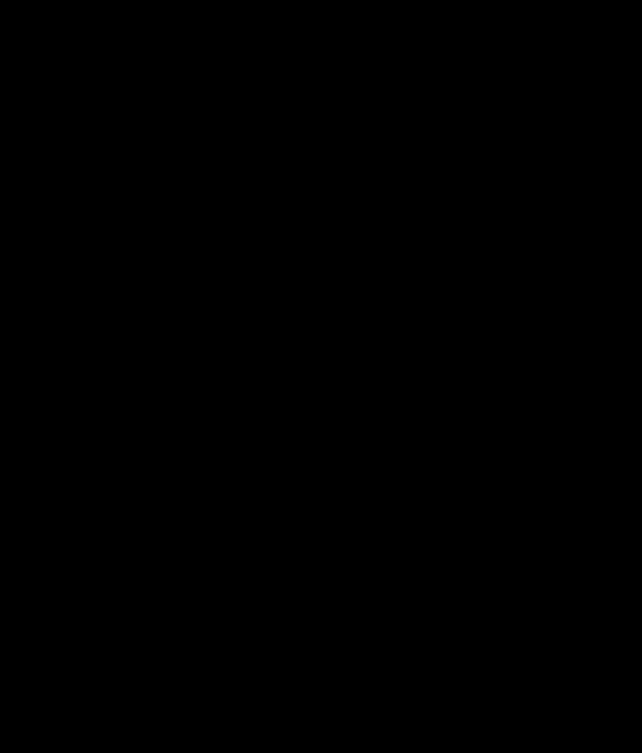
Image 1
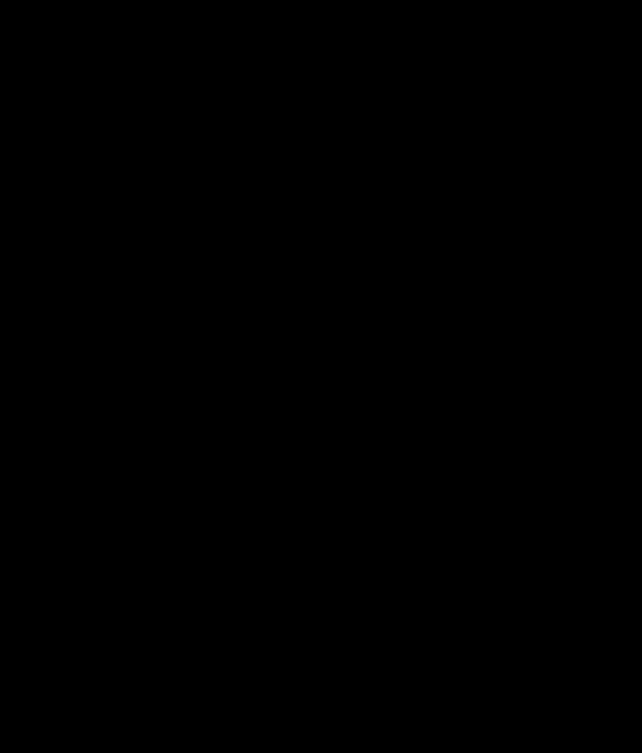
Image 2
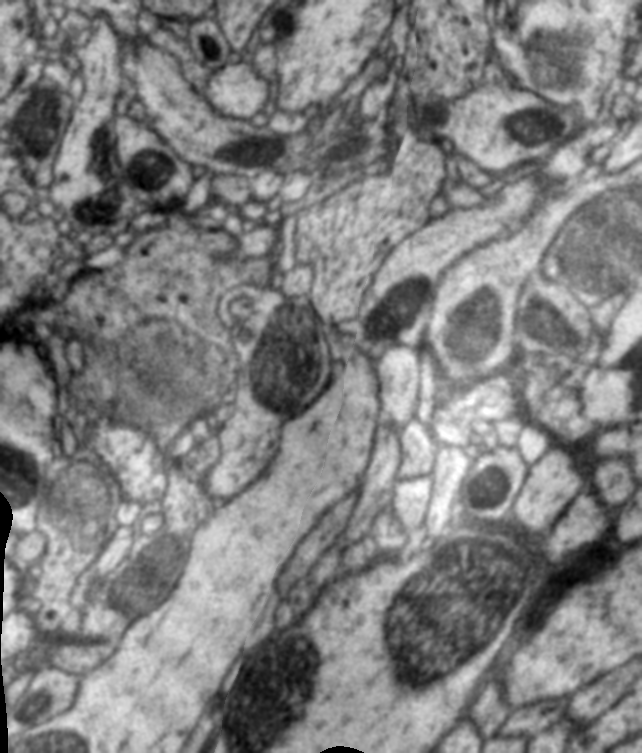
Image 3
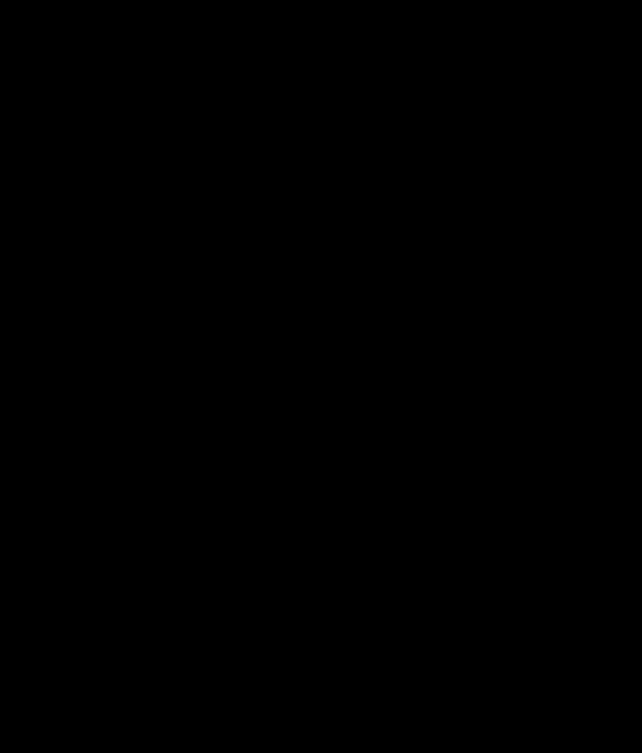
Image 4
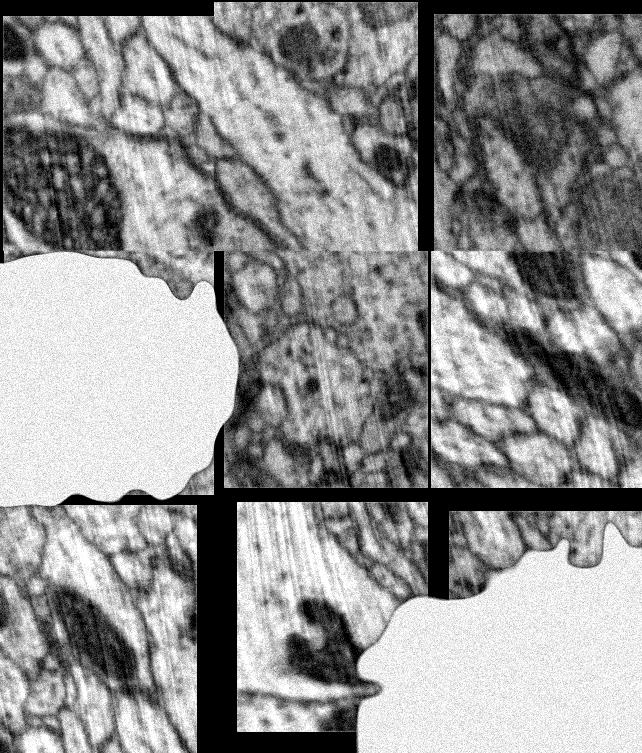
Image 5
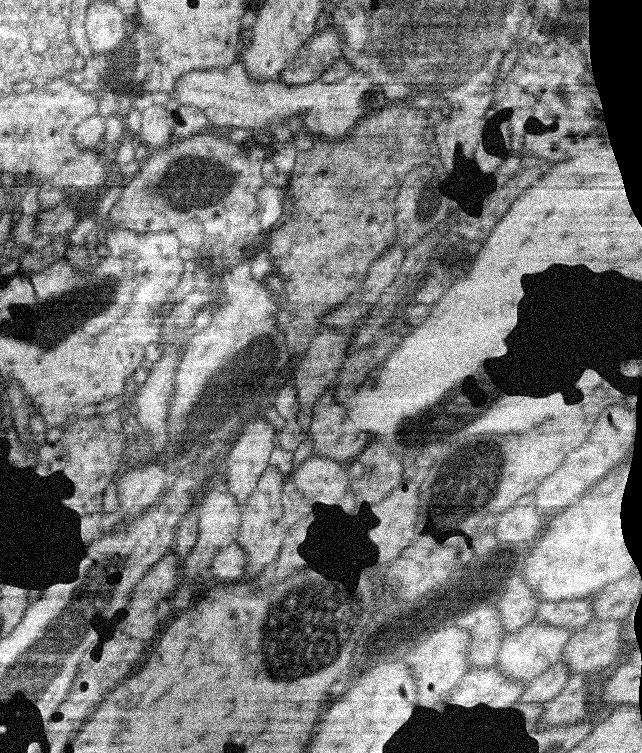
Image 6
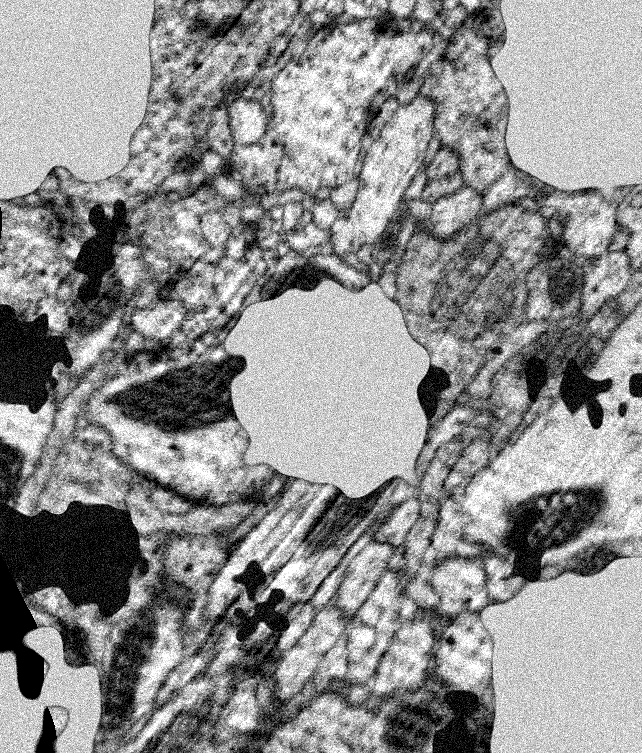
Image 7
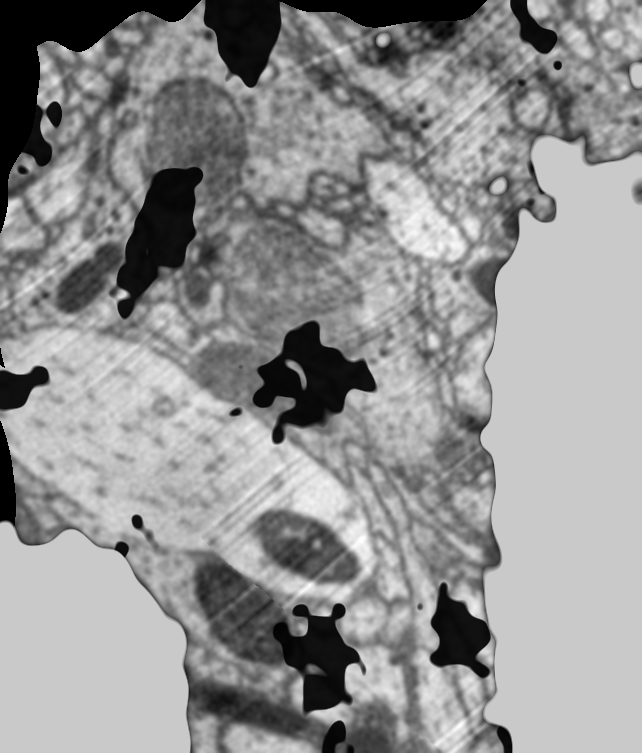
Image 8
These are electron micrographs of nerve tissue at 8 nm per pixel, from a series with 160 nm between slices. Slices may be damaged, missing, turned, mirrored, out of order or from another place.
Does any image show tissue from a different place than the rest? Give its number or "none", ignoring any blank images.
none

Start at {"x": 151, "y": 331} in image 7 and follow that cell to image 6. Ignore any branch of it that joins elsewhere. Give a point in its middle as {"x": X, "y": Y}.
{"x": 59, "y": 221}

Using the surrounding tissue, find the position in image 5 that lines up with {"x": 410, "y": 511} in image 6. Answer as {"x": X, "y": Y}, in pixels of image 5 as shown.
{"x": 614, "y": 299}

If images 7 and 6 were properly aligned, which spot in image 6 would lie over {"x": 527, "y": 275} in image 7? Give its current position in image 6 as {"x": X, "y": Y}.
{"x": 404, "y": 167}

